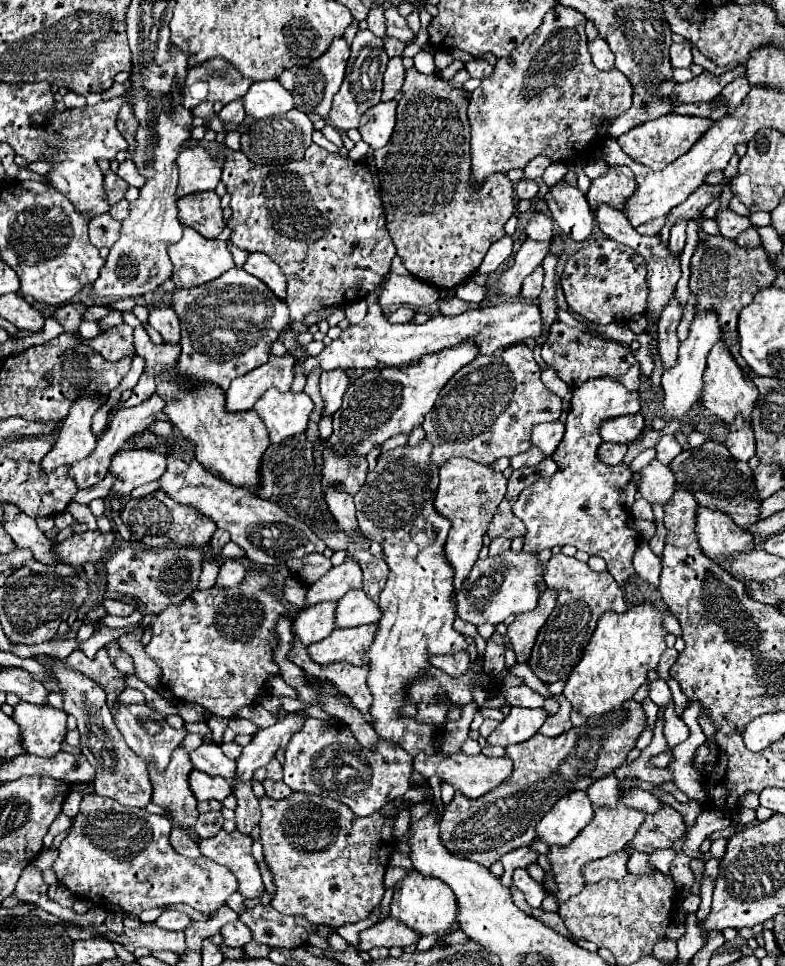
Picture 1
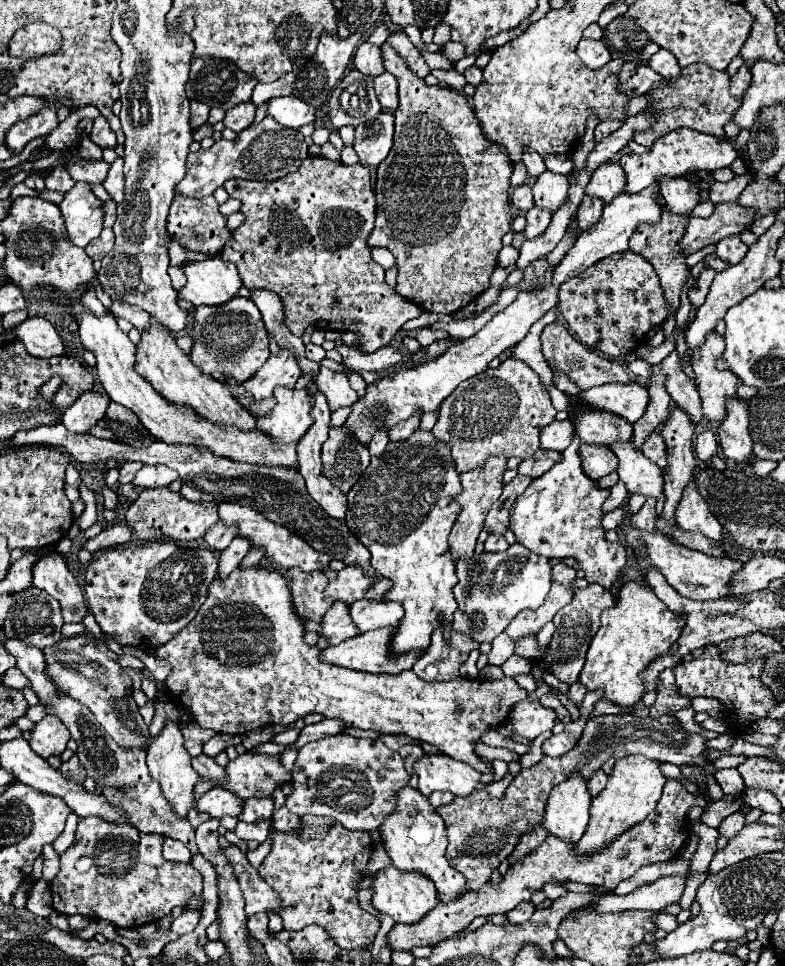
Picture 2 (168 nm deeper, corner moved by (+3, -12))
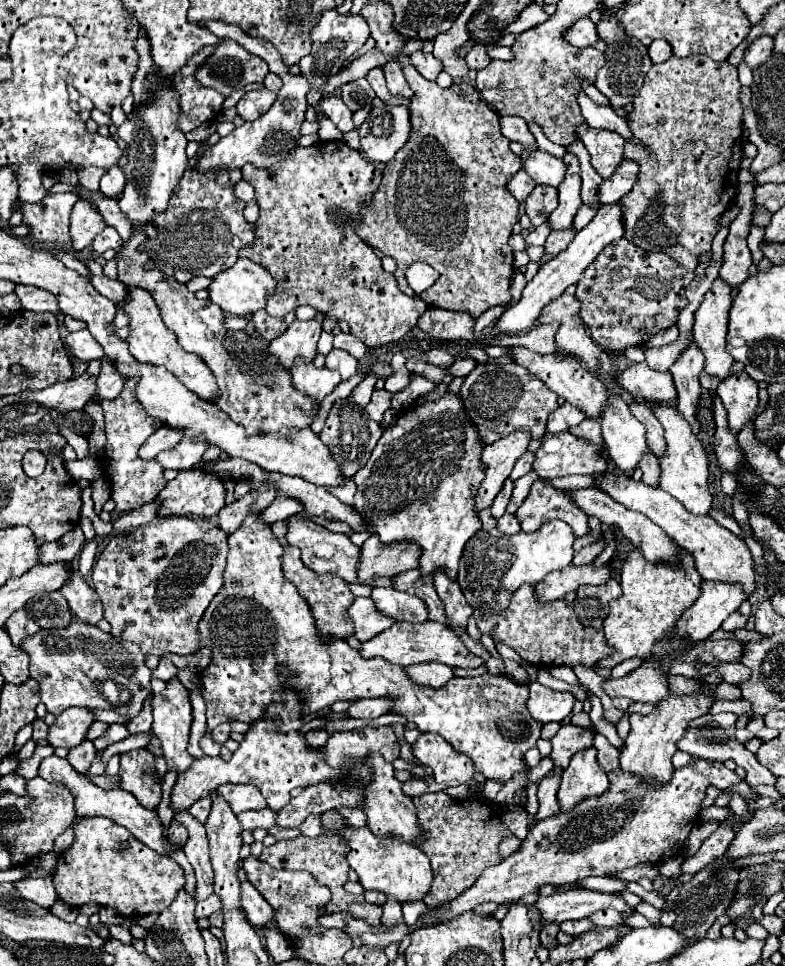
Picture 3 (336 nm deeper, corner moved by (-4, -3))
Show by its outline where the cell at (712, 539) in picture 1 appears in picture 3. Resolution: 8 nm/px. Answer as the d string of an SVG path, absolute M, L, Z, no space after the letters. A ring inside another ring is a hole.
M648 402L652 414L658 418L658 422L664 428L666 438L666 450L664 456L658 458L660 462L660 488L666 490L670 496L674 496L678 502L688 508L692 514L708 514L712 508L712 496L708 490L708 460L706 452L700 444L700 440L694 436L692 426L680 416L680 412L666 404L654 404Z

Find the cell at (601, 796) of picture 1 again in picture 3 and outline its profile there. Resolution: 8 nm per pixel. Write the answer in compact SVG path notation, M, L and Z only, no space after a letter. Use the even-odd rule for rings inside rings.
M602 734L594 736L594 748L598 750L598 762L604 772L612 772L620 766L620 762L618 762L620 750L616 750Z

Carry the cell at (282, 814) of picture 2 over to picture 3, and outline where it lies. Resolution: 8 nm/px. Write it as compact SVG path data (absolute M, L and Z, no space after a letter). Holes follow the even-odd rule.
M308 816L304 820L304 826L300 826L300 832L304 836L320 836L320 834L336 834L344 838L350 846L350 852L346 854L346 860L350 868L360 876L360 884L366 890L382 890L388 896L394 896L398 902L406 900L422 900L428 886L432 884L432 868L428 862L428 856L422 854L416 846L410 842L404 842L402 838L378 838L372 830L364 828L340 828L340 830L324 830L320 816Z

